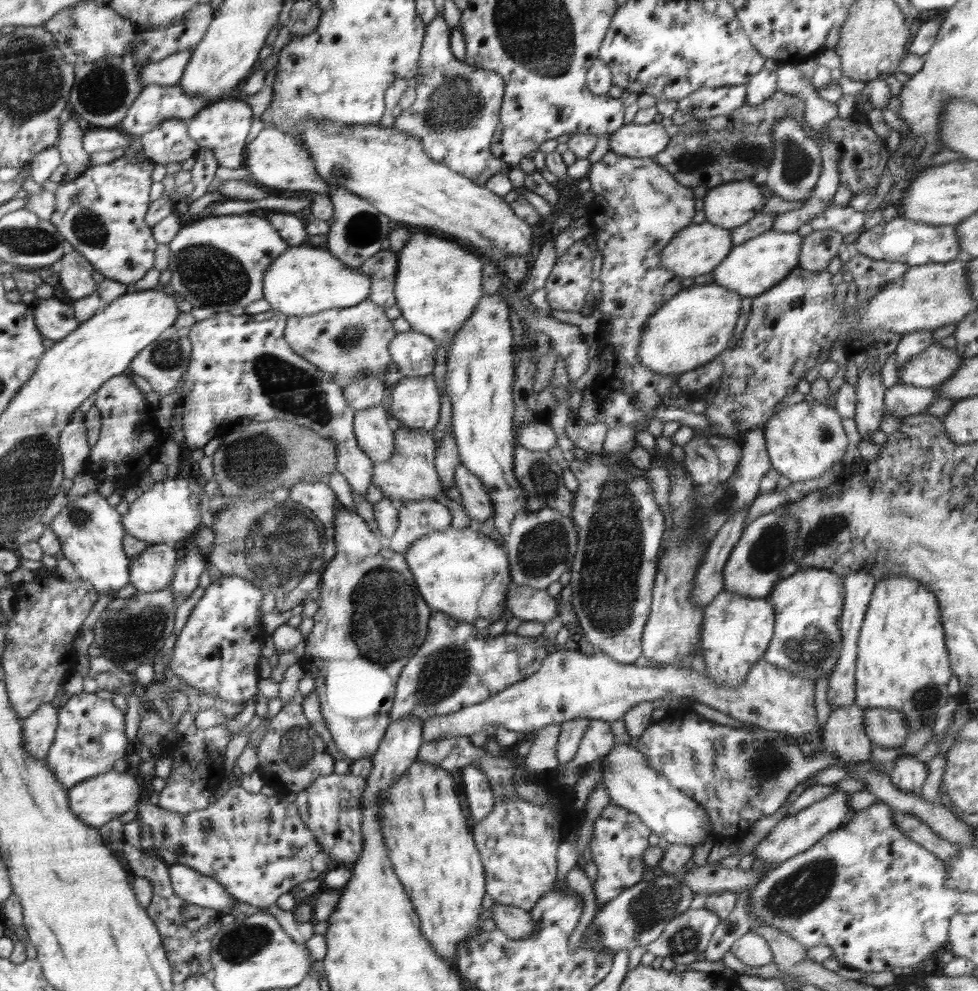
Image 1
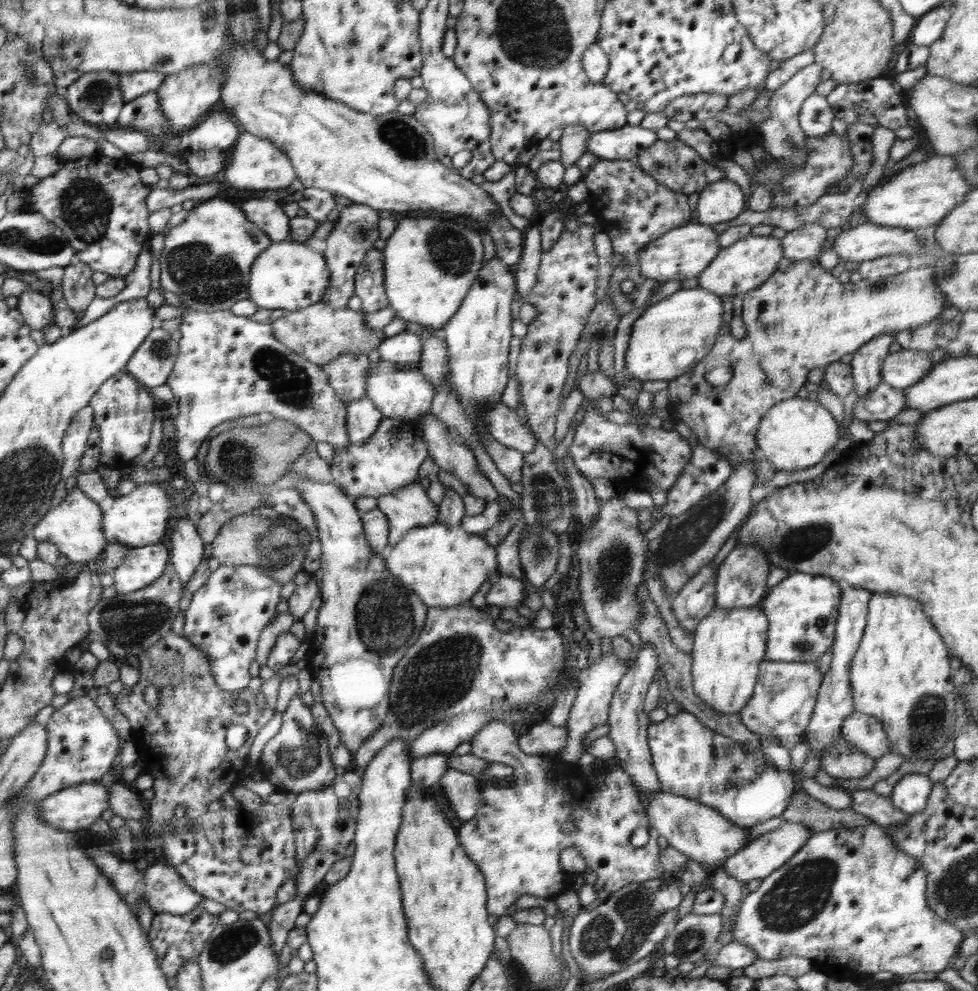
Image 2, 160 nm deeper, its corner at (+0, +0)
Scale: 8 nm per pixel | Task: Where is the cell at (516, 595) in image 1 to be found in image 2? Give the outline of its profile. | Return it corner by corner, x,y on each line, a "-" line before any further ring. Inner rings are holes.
499,576
486,594
487,605
497,605
498,607
517,608
519,604
526,604
524,598
524,579
512,578
512,576

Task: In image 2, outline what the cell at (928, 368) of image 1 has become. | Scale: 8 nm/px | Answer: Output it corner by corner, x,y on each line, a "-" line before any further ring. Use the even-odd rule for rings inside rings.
904,350
888,353
882,361
881,382
894,388
911,387
935,367
930,351

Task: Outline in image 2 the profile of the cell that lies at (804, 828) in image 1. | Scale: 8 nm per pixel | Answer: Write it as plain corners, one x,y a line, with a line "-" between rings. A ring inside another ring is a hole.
783,820
782,825
768,833
760,835
757,839
749,841
747,846
739,850
734,856
725,860
723,868
738,882
748,883
756,878
766,878
771,872
780,868
797,850
814,834
801,822
788,822

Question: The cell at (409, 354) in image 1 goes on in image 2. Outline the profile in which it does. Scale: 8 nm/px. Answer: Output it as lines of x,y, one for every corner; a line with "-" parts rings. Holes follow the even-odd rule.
402,331
392,337
386,337
378,345
378,352
383,361
396,363
400,368
418,370
422,358
422,343
419,336
408,331

